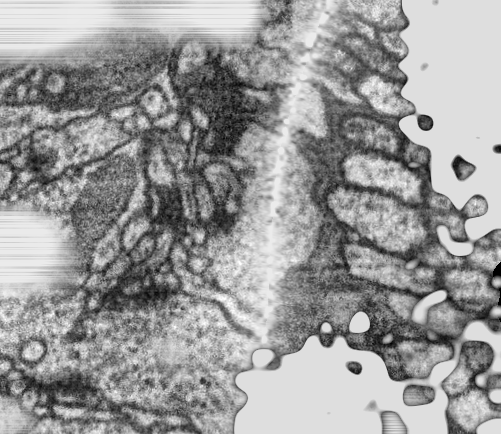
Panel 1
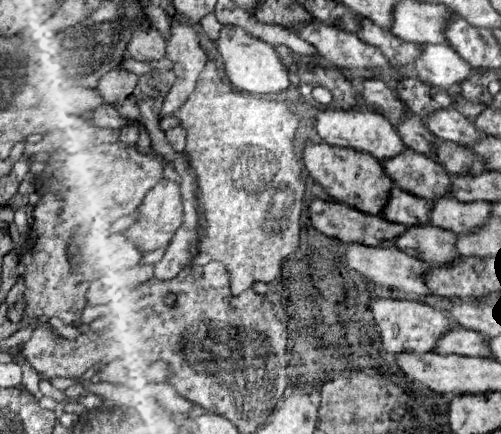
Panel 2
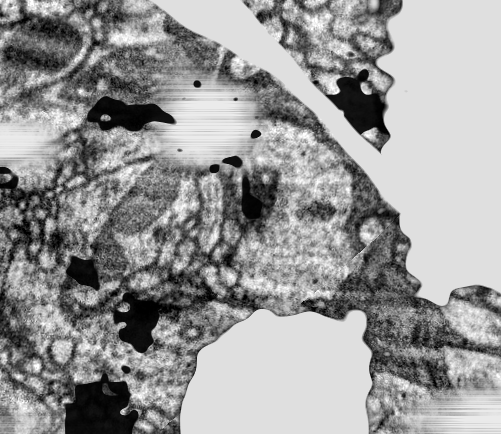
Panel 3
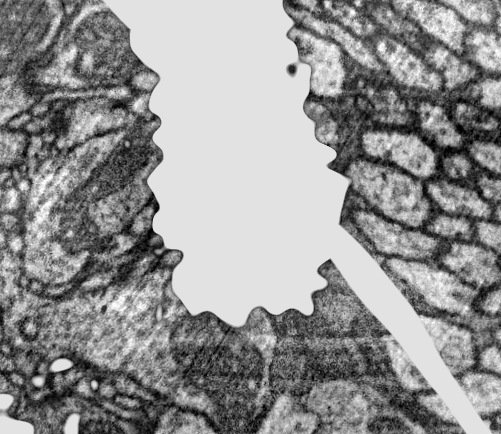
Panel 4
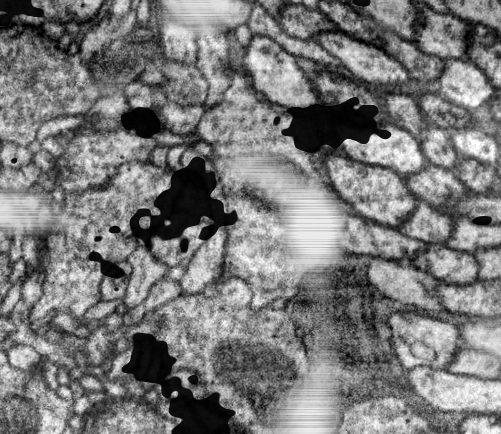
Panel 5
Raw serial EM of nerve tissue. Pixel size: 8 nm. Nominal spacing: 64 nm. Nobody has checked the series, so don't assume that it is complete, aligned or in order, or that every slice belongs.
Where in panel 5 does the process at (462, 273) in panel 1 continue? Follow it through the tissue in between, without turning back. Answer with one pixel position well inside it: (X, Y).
(447, 266)

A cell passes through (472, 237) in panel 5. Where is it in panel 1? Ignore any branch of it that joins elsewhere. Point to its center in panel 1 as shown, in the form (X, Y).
(494, 258)

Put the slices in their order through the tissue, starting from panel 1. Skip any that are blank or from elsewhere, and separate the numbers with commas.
1, 3, 4, 2, 5

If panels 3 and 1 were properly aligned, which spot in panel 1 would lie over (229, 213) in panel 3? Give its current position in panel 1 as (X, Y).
(188, 203)

